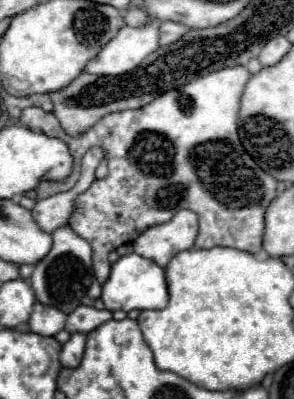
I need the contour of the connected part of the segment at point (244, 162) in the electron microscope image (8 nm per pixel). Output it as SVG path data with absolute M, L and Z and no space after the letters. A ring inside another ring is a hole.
M244 66L210 72L208 76L200 76L194 82L188 82L180 90L170 90L160 94L144 108L112 112L104 116L100 124L92 126L84 136L78 136L78 138L68 138L68 134L60 128L54 112L44 112L38 106L30 106L22 110L20 122L24 126L64 140L72 152L72 158L74 158L74 150L88 150L90 146L102 146L108 156L108 162L110 162L108 176L104 180L96 180L84 194L76 198L74 212L68 222L70 228L80 238L90 242L94 274L100 284L104 284L104 280L110 274L108 254L112 250L136 240L136 236L140 236L144 228L170 220L182 208L188 208L198 214L200 234L196 236L196 248L230 246L250 254L262 252L264 212L276 196L278 182L272 180L272 176L268 176L248 156L248 152L242 148L238 138L240 96L250 76L252 74Z

